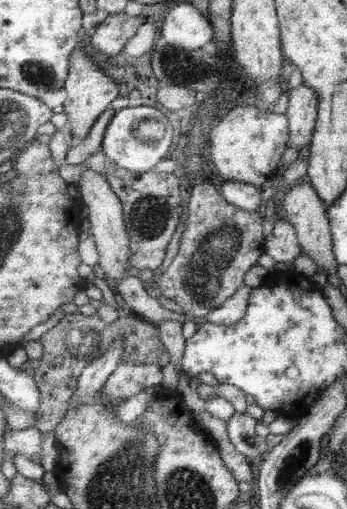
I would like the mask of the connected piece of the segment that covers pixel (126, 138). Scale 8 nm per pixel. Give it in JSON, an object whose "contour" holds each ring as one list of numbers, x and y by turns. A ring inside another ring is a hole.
{"contour":[[131,105,115,113,107,129,102,150,115,161,117,167,135,173,153,172,155,166,166,159,173,145,173,120,168,113,155,105]]}

